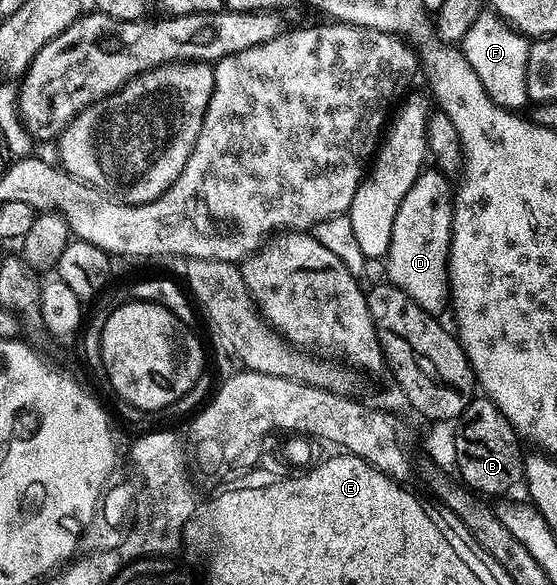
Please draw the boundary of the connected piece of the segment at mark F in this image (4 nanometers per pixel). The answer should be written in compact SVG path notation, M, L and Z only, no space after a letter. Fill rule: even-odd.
M476 16L475 22L469 27L469 31L463 34L461 53L467 62L477 71L477 79L481 79L484 91L502 109L519 111L519 108L529 97L529 85L527 89L527 64L531 61L531 49L528 38L516 33L502 17Z

